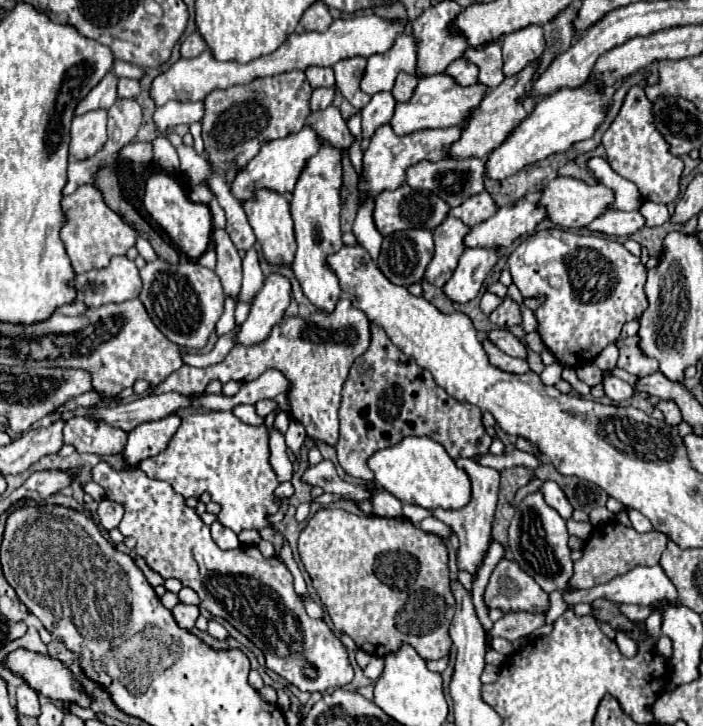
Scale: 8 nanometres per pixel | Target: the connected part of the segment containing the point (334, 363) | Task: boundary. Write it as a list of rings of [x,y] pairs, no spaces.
[[[347,297],[339,301],[339,307],[331,315],[315,311],[309,317],[285,317],[279,321],[271,335],[251,347],[235,345],[223,363],[197,369],[183,365],[179,371],[171,373],[155,393],[177,391],[183,395],[203,393],[211,379],[227,381],[253,381],[265,369],[279,369],[289,379],[289,405],[291,415],[299,421],[311,441],[323,441],[327,445],[337,445],[339,441],[339,407],[341,407],[341,389],[349,375],[349,369],[357,357],[361,357],[371,343],[371,323],[363,311],[355,309]]]

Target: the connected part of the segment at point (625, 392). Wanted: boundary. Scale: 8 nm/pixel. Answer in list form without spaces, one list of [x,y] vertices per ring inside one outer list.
[[[605,377],[603,389],[605,389],[605,395],[613,401],[623,401],[633,395],[633,387],[627,381],[621,381],[619,377]]]

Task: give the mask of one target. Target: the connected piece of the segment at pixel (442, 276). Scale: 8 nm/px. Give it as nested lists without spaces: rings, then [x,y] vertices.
[[[447,217],[435,231],[435,253],[433,259],[429,261],[427,269],[425,269],[425,281],[435,285],[435,287],[443,287],[449,277],[453,275],[457,261],[461,257],[461,253],[465,251],[463,245],[463,237],[467,235],[469,227],[455,219],[455,217]]]

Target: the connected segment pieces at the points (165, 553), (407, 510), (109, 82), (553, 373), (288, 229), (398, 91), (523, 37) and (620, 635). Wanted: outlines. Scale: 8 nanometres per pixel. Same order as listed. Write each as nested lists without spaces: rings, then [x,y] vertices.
[[[99,463],[93,467],[93,479],[105,489],[107,499],[117,501],[125,507],[119,531],[123,533],[123,537],[137,539],[135,553],[143,557],[145,563],[163,579],[175,577],[185,587],[191,587],[199,595],[203,609],[207,609],[213,617],[223,617],[225,621],[229,621],[239,633],[243,633],[255,647],[263,651],[267,669],[281,675],[299,691],[309,693],[323,693],[327,689],[345,687],[347,683],[351,683],[353,667],[347,649],[323,619],[311,619],[305,613],[303,601],[293,589],[293,575],[277,557],[263,557],[255,545],[239,545],[231,551],[219,549],[217,543],[211,539],[209,527],[193,509],[185,505],[185,499],[179,493],[171,491],[171,485],[167,481],[151,479],[141,469],[115,471],[107,463]]]
[[[403,505],[403,517],[407,517],[411,523],[419,523],[421,519],[425,519],[425,517],[429,517],[431,515],[431,511],[427,511],[427,509],[423,509],[423,507],[419,507],[419,505]]]
[[[107,73],[87,95],[85,99],[79,101],[77,109],[75,109],[75,115],[81,115],[81,113],[87,113],[91,109],[107,109],[115,103],[117,99],[117,87],[115,87],[115,75],[113,73]]]
[[[555,361],[555,363],[551,363],[549,367],[543,369],[541,381],[543,381],[545,385],[555,385],[555,383],[561,379],[561,371],[563,371],[563,365],[561,365],[559,361]]]
[[[259,191],[259,195],[255,195],[255,201],[243,203],[243,209],[261,245],[265,261],[279,267],[291,267],[295,259],[295,235],[293,235],[293,219],[289,213],[289,201],[283,195],[275,195],[273,191]]]
[[[399,73],[395,79],[395,85],[391,89],[395,101],[407,101],[415,91],[415,83],[417,83],[417,77],[407,75],[407,73]]]
[[[531,25],[521,31],[515,31],[503,41],[503,73],[505,77],[513,77],[521,73],[527,65],[537,63],[545,53],[543,43],[543,27]]]
[[[617,631],[615,643],[619,645],[621,653],[623,653],[623,655],[627,655],[627,657],[635,655],[635,651],[637,651],[637,647],[635,647],[635,641],[633,641],[633,639],[631,639],[627,633],[623,633],[623,631]]]

